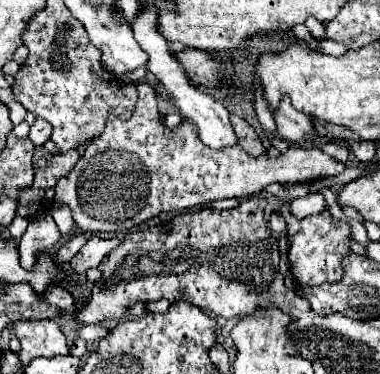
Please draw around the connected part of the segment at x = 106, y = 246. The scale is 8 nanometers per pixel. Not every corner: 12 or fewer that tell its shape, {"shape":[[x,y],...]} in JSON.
{"shape":[[90,236],[70,260],[74,274],[84,274],[118,246],[124,238]]}

